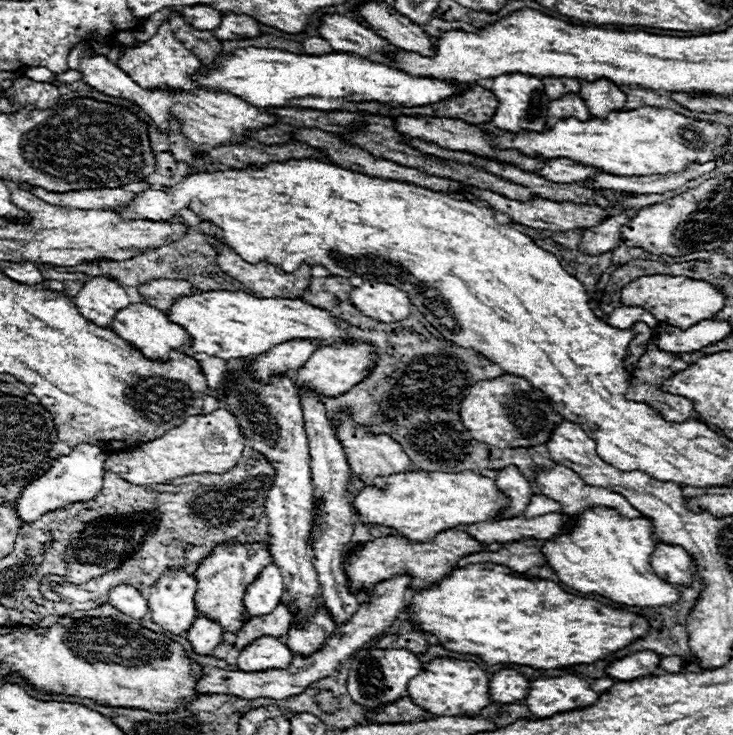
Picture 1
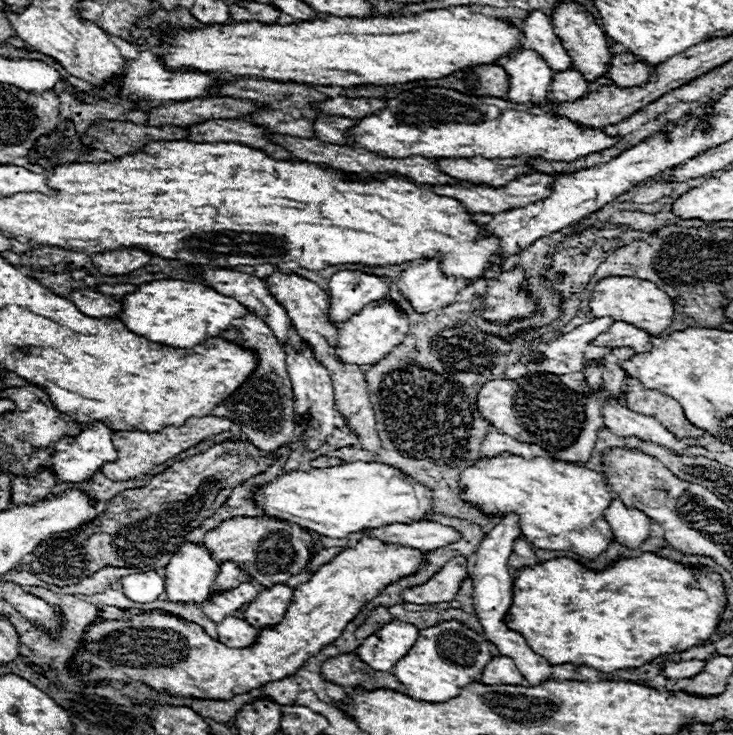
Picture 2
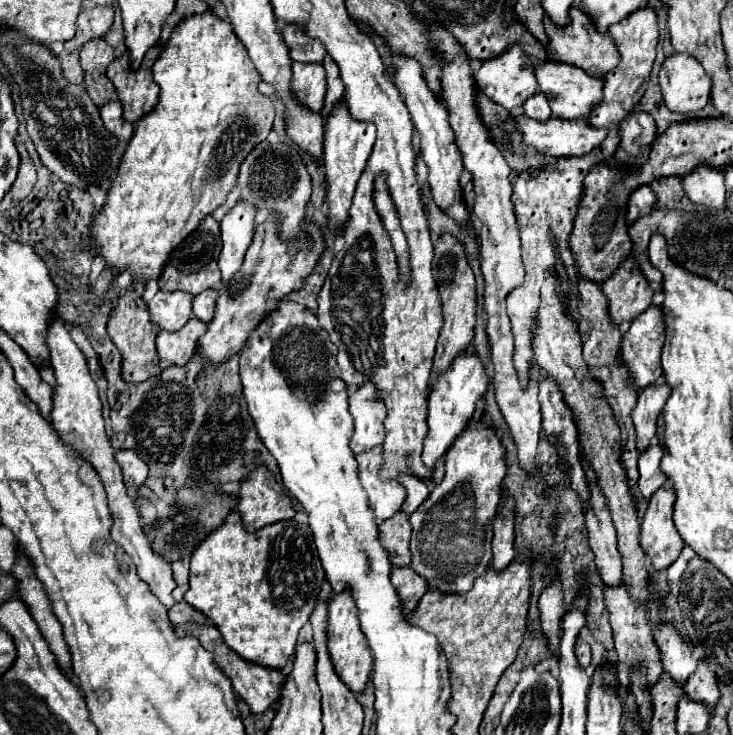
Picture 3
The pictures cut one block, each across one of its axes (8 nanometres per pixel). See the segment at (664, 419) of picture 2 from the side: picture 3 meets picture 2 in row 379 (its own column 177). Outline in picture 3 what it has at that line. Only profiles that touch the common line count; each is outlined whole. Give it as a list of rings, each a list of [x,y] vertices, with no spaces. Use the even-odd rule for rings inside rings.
[[[190,622],[190,624],[184,624],[184,626],[174,626],[174,628],[176,628],[176,634],[178,634],[178,636],[188,636],[188,634],[196,636],[198,642],[200,642],[208,652],[214,654],[216,664],[218,664],[220,670],[230,678],[234,692],[240,694],[240,696],[246,700],[246,704],[250,706],[250,710],[252,710],[254,714],[264,712],[268,706],[272,706],[274,702],[280,700],[280,696],[282,696],[282,686],[284,686],[284,680],[286,680],[286,674],[284,674],[282,670],[272,670],[272,668],[266,668],[266,666],[260,666],[260,664],[242,660],[236,652],[232,652],[232,650],[224,644],[218,628],[212,626],[212,624],[196,624],[196,622]]]

